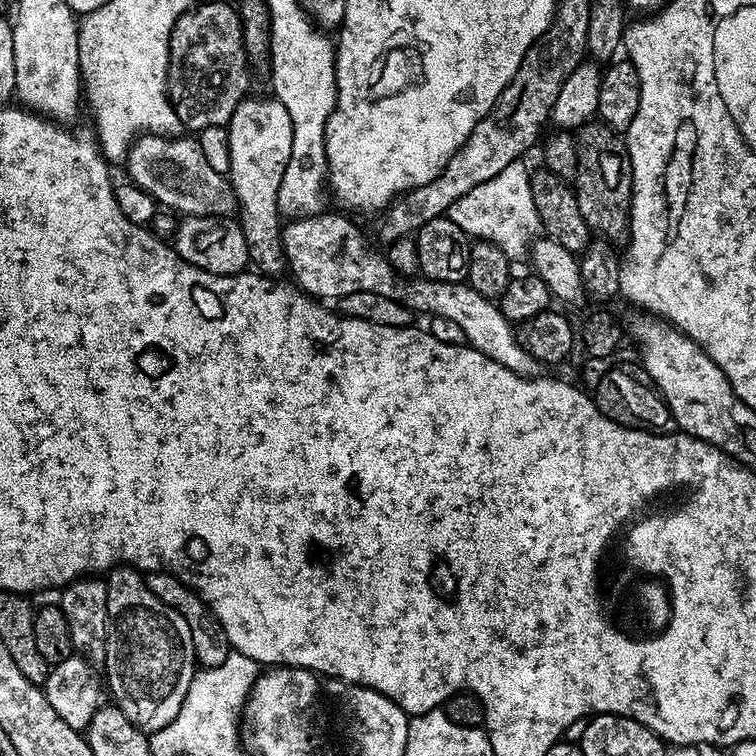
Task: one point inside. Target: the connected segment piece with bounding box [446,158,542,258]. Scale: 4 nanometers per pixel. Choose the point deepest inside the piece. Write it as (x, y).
(501, 210)

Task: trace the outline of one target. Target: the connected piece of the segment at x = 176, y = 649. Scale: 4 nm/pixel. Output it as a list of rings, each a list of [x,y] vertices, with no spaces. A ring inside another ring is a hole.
[[[115,565],[106,576],[107,582],[107,616],[108,616],[108,636],[105,640],[105,652],[102,666],[106,668],[104,678],[106,686],[108,686],[115,698],[115,705],[126,714],[130,722],[134,722],[139,729],[146,734],[157,732],[164,729],[177,717],[178,711],[181,709],[182,701],[189,690],[190,682],[196,673],[196,655],[194,654],[193,642],[191,641],[190,628],[185,618],[173,607],[167,606],[148,586],[145,584],[143,573],[139,569],[133,568],[132,565]]]

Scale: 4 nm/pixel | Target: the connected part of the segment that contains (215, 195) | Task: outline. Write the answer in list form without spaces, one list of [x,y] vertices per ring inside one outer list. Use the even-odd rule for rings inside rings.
[[[141,134],[133,140],[132,147],[128,150],[127,164],[128,172],[132,175],[129,176],[131,183],[138,185],[139,188],[146,189],[155,198],[157,205],[163,206],[176,214],[227,217],[237,211],[236,195],[232,192],[229,177],[207,164],[206,158],[200,149],[199,139],[187,140],[184,134],[177,135],[175,138],[155,134]]]

